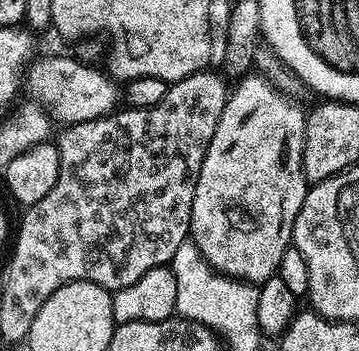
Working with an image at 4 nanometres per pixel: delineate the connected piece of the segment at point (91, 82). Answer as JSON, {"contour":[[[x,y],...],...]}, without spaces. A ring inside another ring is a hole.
{"contour":[[[53,55],[30,72],[29,87],[31,83],[31,91],[36,95],[32,96],[49,108],[52,120],[59,125],[93,121],[109,115],[120,106],[119,91],[115,88],[117,83],[106,70],[98,71],[97,68],[78,57],[70,59],[67,55]]]}

